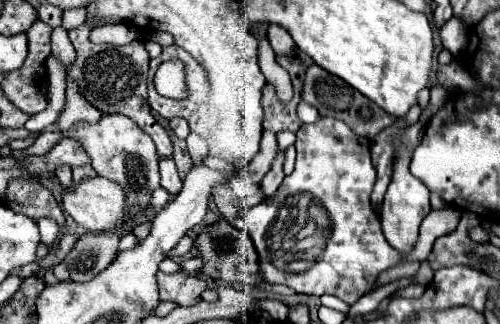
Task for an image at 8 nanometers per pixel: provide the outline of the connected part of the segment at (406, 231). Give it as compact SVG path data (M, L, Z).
M413 124L405 130L405 136L401 136L401 150L399 150L399 158L395 162L393 168L393 180L387 188L385 200L381 204L381 226L383 226L383 234L387 238L387 242L397 250L397 252L409 252L409 248L413 248L413 244L417 242L419 236L419 226L421 220L431 212L429 206L429 190L425 188L425 184L421 180L417 180L411 172L409 172L409 160L411 160L411 152L413 148L421 142L423 138L423 124Z

